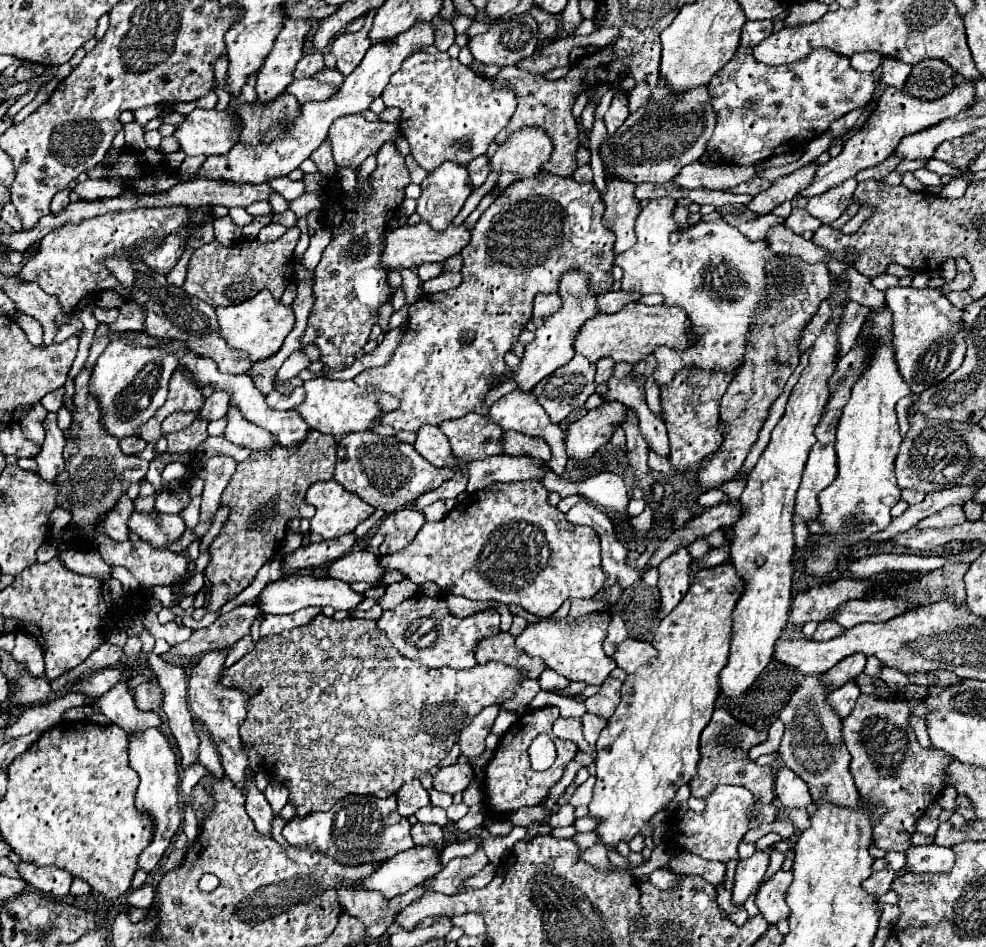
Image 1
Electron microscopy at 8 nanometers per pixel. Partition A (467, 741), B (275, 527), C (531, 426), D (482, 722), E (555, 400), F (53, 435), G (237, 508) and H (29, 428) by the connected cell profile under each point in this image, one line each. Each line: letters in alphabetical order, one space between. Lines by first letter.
A D
B G
C
E
F
H

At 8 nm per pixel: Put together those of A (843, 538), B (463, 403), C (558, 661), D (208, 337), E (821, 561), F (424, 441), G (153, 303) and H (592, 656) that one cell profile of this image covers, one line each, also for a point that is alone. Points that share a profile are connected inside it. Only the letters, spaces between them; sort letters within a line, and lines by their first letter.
A E
B
C H
D G
F

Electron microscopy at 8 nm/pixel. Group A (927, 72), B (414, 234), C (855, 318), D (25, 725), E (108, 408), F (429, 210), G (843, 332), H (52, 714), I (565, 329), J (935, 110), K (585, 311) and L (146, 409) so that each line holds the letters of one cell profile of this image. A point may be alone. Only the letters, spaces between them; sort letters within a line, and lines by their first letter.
A
B
C G
D H
E L
F
I K
J

